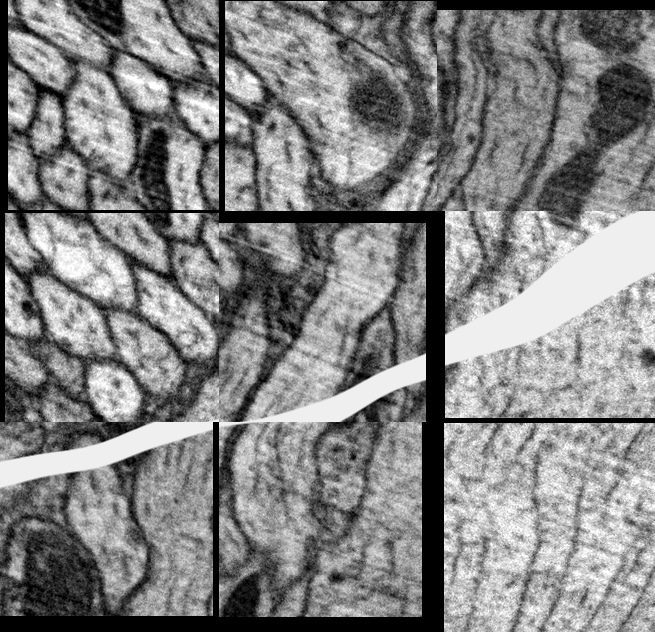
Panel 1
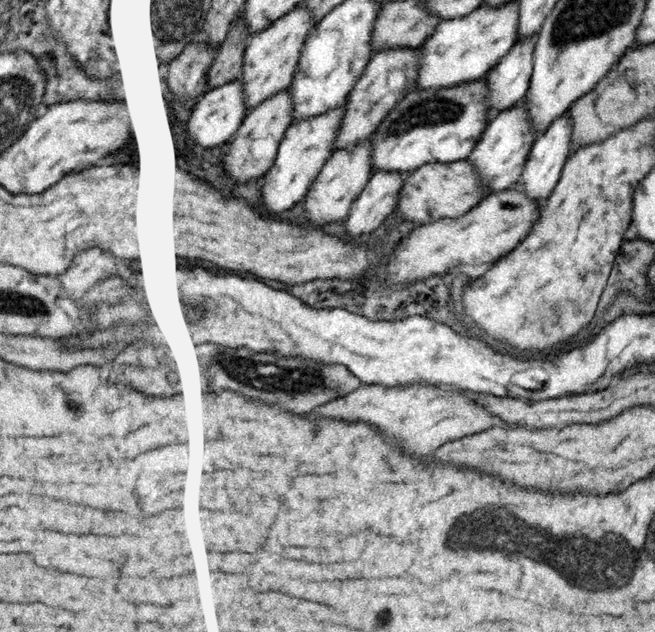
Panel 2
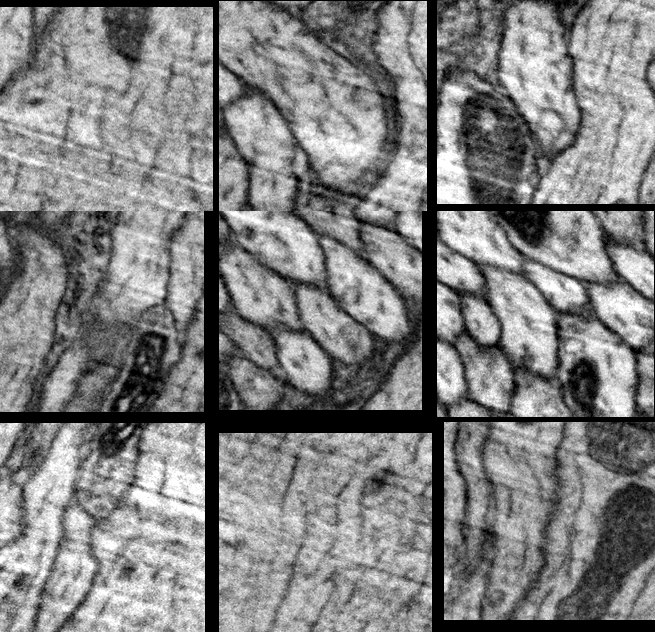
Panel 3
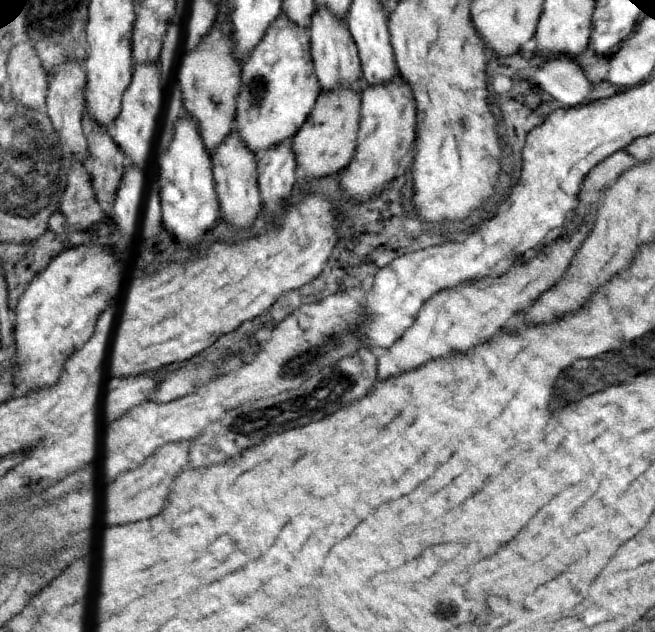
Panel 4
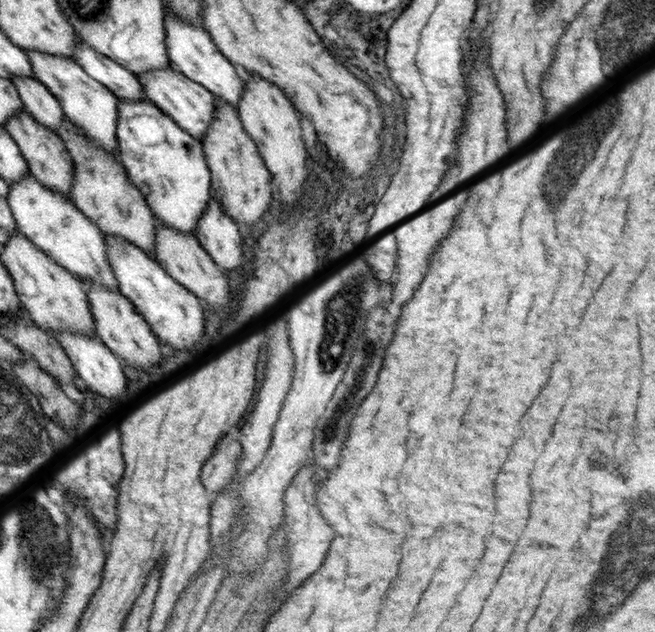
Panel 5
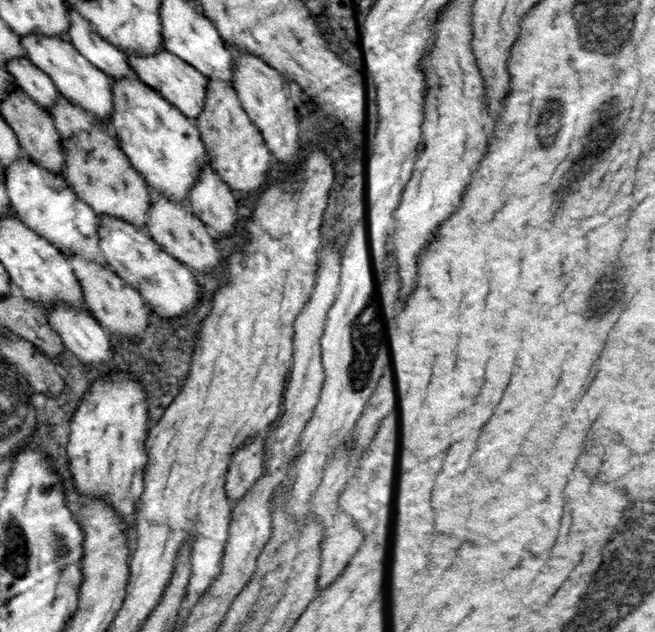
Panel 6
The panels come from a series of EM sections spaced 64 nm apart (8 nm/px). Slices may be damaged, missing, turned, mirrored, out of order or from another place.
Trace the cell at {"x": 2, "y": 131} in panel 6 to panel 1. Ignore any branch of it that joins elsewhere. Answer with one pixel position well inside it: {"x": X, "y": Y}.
{"x": 19, "y": 169}

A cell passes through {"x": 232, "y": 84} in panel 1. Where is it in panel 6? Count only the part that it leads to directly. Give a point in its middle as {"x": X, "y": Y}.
{"x": 186, "y": 32}

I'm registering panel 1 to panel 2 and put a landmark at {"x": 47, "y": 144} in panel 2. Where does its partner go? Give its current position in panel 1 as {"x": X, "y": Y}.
{"x": 101, "y": 526}

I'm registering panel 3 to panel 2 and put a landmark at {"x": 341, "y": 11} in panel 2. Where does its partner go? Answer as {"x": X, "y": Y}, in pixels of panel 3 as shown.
{"x": 237, "y": 227}

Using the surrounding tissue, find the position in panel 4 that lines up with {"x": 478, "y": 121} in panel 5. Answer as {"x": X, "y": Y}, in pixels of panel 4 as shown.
{"x": 561, "y": 233}

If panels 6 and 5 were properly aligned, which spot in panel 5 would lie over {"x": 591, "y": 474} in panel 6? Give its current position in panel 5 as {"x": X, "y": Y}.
{"x": 592, "y": 461}

